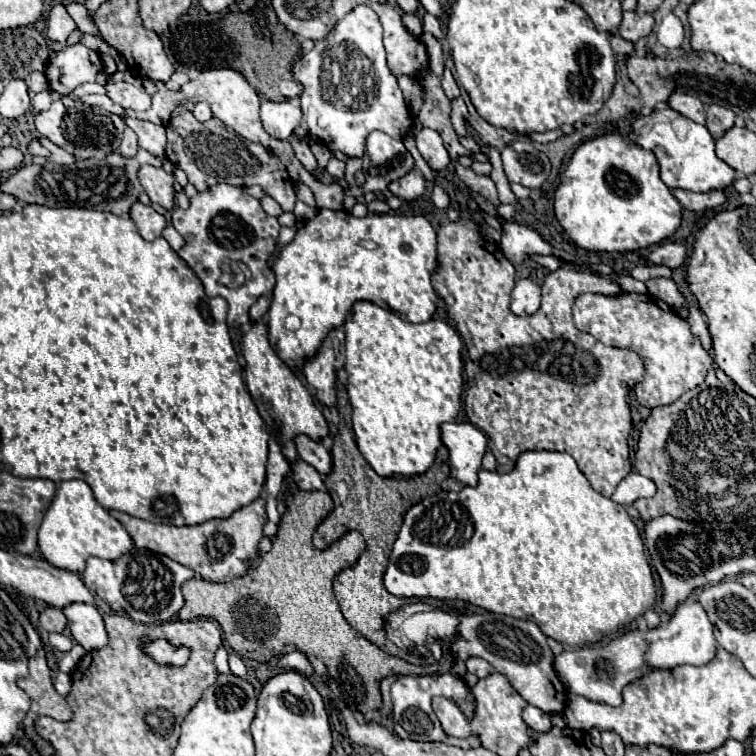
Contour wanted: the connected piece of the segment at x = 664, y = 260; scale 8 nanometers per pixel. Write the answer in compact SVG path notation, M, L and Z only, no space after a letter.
M667 242L667 244L659 244L659 246L651 248L651 252L647 254L647 262L651 262L651 264L665 264L665 266L669 266L673 270L673 268L683 266L685 256L687 256L685 254L685 246Z

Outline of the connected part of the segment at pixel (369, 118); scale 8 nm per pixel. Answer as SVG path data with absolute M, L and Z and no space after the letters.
M355 6L347 16L343 16L327 34L327 38L315 42L315 48L303 54L301 60L293 64L293 76L303 84L303 94L299 96L303 110L301 128L307 134L317 136L317 142L329 148L331 152L341 150L349 158L361 158L369 132L381 130L393 138L403 138L407 132L407 120L409 130L413 126L411 110L407 108L397 78L395 74L391 74L385 60L383 26L379 22L379 16L369 6Z

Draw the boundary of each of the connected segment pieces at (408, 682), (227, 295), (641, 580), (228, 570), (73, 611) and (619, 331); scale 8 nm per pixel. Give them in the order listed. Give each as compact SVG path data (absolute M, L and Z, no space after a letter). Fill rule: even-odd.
M443 674L443 676L399 676L393 686L391 686L391 696L393 696L393 732L401 738L411 738L411 740L421 740L421 742L445 742L451 746L459 746L459 748L479 748L479 740L475 736L469 738L453 738L447 736L437 720L437 716L433 714L431 708L431 698L437 694L469 694L465 682L455 676L455 674Z
M217 184L205 192L197 192L187 210L175 208L171 224L185 240L177 254L201 278L207 296L223 296L227 300L227 324L233 328L247 326L251 322L249 308L259 296L271 294L275 286L275 272L269 264L279 242L281 226L277 218L265 214L259 200L243 188ZM223 268L239 268L243 276L241 284L223 284Z
M547 450L523 452L517 458L517 464L509 474L479 470L479 484L477 486L465 486L459 492L445 492L443 490L443 492L427 496L421 502L417 502L415 506L411 506L403 518L403 526L399 530L399 536L397 536L393 550L391 550L391 556L389 556L389 566L385 572L385 588L395 596L407 596L407 598L413 598L413 596L415 598L429 598L429 596L431 598L451 598L451 600L459 598L459 600L471 602L471 604L481 606L481 608L495 612L495 614L533 620L545 636L549 636L561 644L569 644L569 646L583 646L585 642L597 640L601 634L615 632L617 628L627 626L631 620L641 616L649 606L653 606L655 598L657 598L653 572L651 572L651 566L645 558L645 548L643 548L639 528L629 518L627 510L621 504L595 492L591 488L589 480L579 470L577 462L569 454L547 452Z
M257 498L255 502L239 508L225 520L209 520L197 526L167 526L167 524L153 524L125 512L111 510L113 518L117 518L123 528L131 534L137 548L145 548L157 554L165 554L171 560L195 570L207 582L225 582L235 576L243 576L249 570L249 562L257 560L259 556L259 542L263 540L263 528L267 524L265 514L265 500Z
M71 604L65 610L67 626L77 644L87 652L99 650L107 644L107 630L101 612L93 604Z
M581 294L573 306L573 322L581 332L595 336L605 346L629 348L643 358L645 378L633 392L641 406L647 408L675 402L687 390L699 386L713 366L713 354L691 334L689 322L663 300L649 294Z

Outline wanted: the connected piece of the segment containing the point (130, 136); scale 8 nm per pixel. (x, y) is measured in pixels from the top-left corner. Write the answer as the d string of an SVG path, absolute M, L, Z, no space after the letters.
M125 128L125 132L123 132L123 142L121 142L121 148L119 148L119 152L121 152L121 156L123 158L133 158L135 154L137 154L137 136L135 136L135 132L131 130L131 128Z

